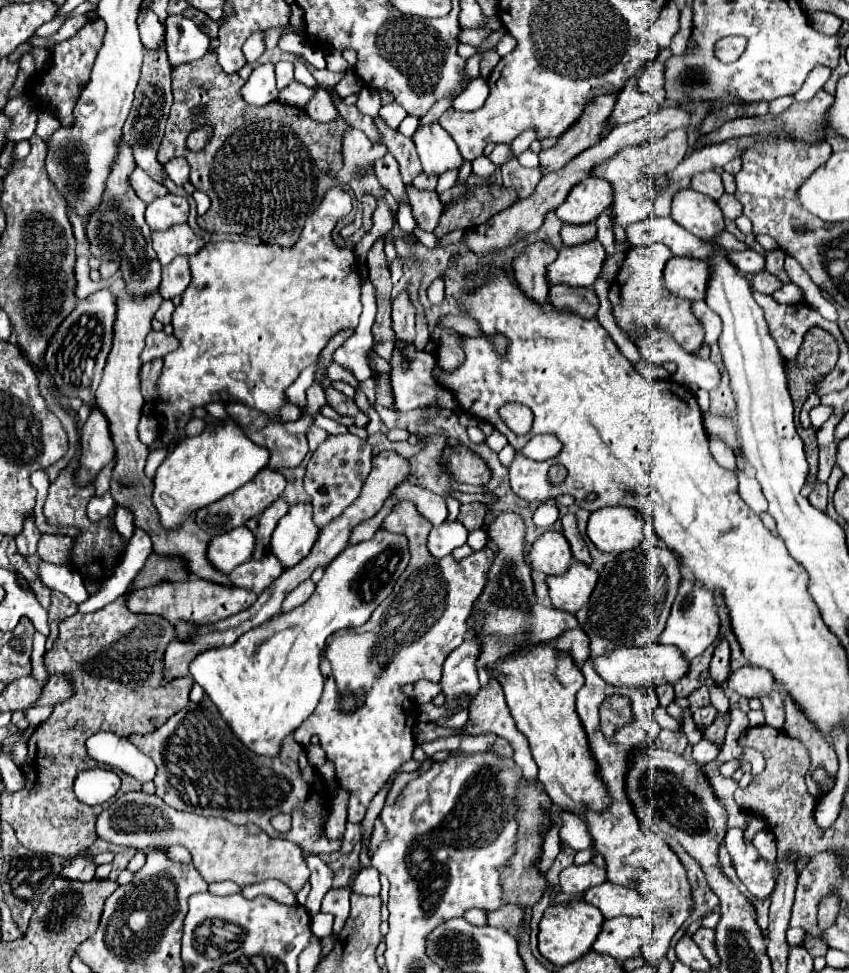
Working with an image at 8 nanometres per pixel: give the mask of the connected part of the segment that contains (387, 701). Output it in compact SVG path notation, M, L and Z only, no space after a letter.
M399 502L383 520L383 528L407 536L411 562L403 576L397 580L393 594L383 600L371 620L351 634L333 634L327 650L321 656L321 674L325 680L323 696L313 714L293 732L301 746L309 746L313 734L319 736L327 760L335 766L335 778L343 790L349 792L347 822L359 824L365 810L385 780L405 762L413 752L413 726L417 710L401 688L417 680L441 680L441 664L461 646L467 632L467 618L473 610L493 550L483 548L465 560L457 562L453 556L441 560L433 558L427 550L427 536L431 522L425 520L413 502Z

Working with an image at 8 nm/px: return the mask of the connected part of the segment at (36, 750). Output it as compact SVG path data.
M125 596L117 598L103 610L95 610L91 614L77 612L75 616L65 618L63 624L59 624L59 636L55 638L51 650L45 652L43 660L49 676L67 674L71 678L73 696L61 704L55 704L51 718L37 726L33 736L29 738L29 754L23 764L25 788L15 794L3 792L1 796L1 820L13 826L17 838L25 848L73 858L77 852L95 842L97 814L103 812L111 802L105 802L101 806L87 806L81 804L73 794L75 776L95 764L95 760L91 760L91 756L87 754L85 740L97 732L113 732L117 736L149 734L165 724L165 720L169 720L175 712L185 708L185 704L189 702L193 680L187 676L167 682L161 676L161 654L173 638L175 630L165 618L129 612L125 608Z

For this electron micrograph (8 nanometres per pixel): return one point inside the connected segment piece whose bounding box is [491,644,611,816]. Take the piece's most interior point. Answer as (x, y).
(540, 684)

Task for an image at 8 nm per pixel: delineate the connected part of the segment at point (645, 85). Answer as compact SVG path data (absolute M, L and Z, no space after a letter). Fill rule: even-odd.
M661 50L659 52L657 60L653 64L649 64L649 68L645 68L645 72L639 76L637 92L641 92L641 94L655 94L655 99L659 103L665 100L663 64L665 64L665 58L669 58L669 56L671 56L669 50Z

